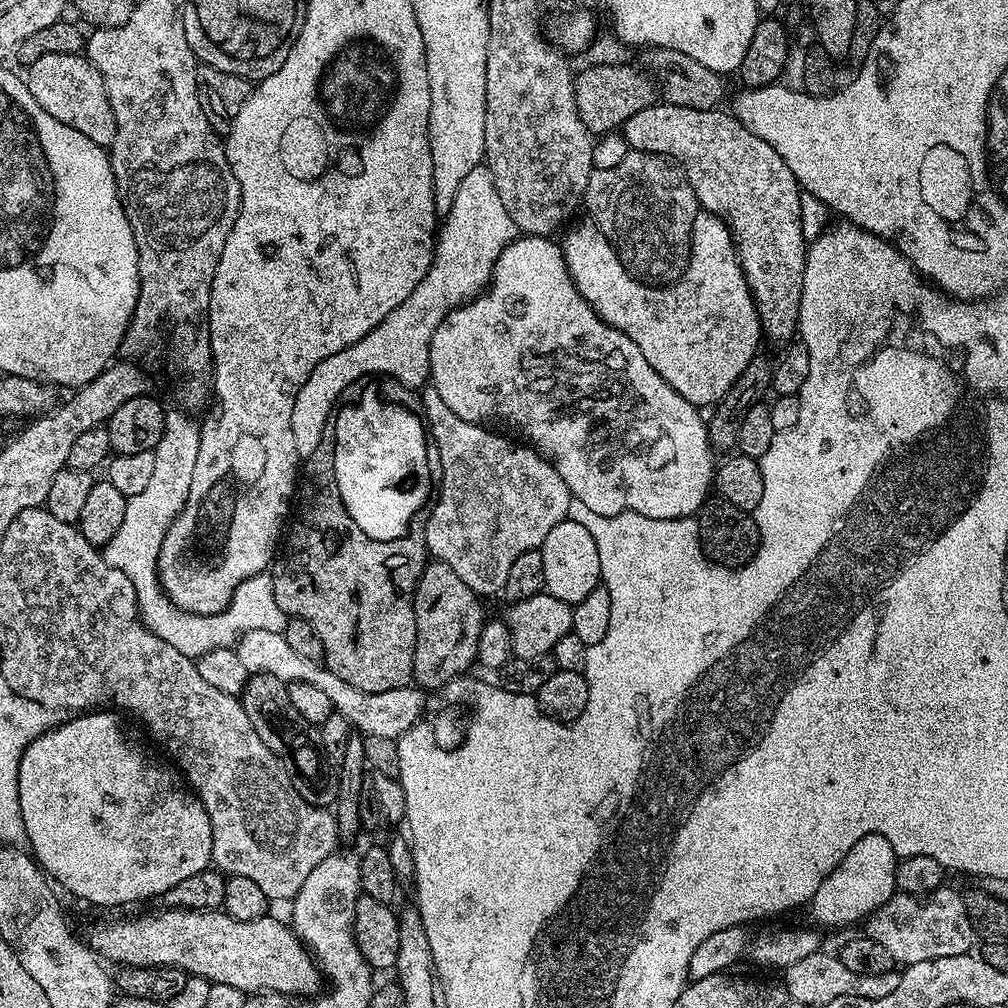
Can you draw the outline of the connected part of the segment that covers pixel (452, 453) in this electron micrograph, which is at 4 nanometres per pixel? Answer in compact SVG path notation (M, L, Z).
M428 386L423 389L422 411L442 462L440 490L435 493L432 513L426 526L429 553L448 564L450 570L454 570L454 574L458 574L458 578L462 578L472 592L487 598L491 592L499 593L503 589L506 574L510 571L510 565L518 559L518 554L541 549L546 534L554 529L555 524L569 519L574 503L572 495L566 482L562 482L562 474L558 474L551 462L545 460L535 448L499 431L489 430L485 425L471 424L458 418L458 414L454 414L454 410L442 402L436 388Z

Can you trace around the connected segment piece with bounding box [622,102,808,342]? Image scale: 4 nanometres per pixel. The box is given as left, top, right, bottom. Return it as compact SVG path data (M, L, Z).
M657 102L646 106L646 110L638 110L634 118L624 123L622 133L629 149L654 152L675 162L690 182L701 209L713 212L728 225L752 301L758 310L761 333L767 339L769 336L772 340L791 341L800 328L800 305L804 303L804 267L808 254L800 221L802 189L794 174L790 174L790 166L786 166L786 162L782 162L782 158L778 158L776 151L762 142L758 134L746 130L740 120L724 110L694 110Z

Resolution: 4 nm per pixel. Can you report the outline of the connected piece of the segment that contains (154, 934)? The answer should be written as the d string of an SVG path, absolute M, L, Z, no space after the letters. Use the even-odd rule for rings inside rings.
M164 908L160 913L136 916L133 920L112 920L109 924L96 924L92 933L86 937L86 943L98 957L105 961L113 960L116 966L180 968L189 976L200 976L213 984L229 984L245 994L280 992L289 998L312 995L315 997L322 988L322 973L312 953L305 948L304 941L296 937L285 921L283 924L282 921L275 920L274 916L269 914L254 922L242 922L230 918L223 910L195 912L185 908Z

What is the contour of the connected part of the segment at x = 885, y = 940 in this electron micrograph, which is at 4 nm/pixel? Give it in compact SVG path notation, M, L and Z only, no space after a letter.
M941 886L923 898L897 891L879 910L863 921L863 931L874 942L882 942L882 946L890 950L893 961L900 966L934 958L969 955L973 951L974 933L966 914L964 897L959 891L956 893L948 887Z

